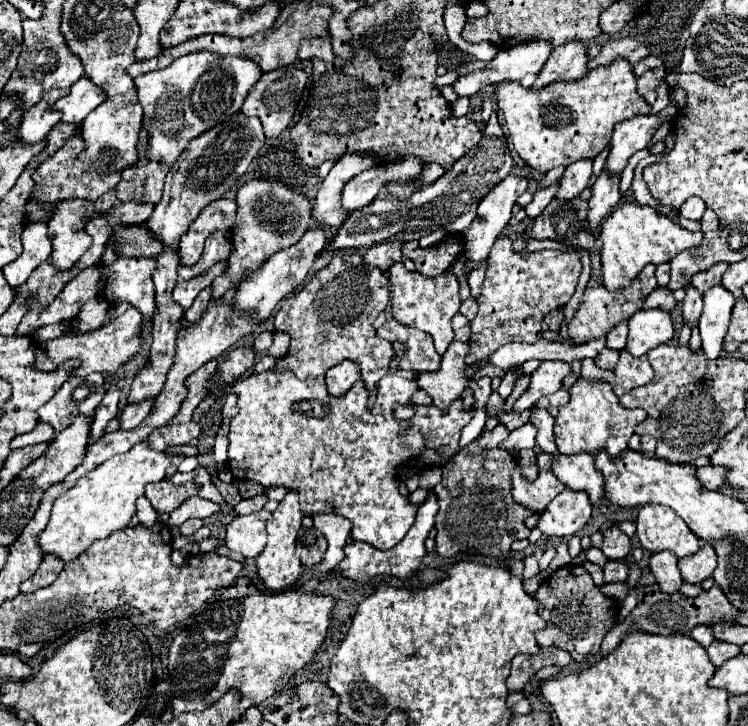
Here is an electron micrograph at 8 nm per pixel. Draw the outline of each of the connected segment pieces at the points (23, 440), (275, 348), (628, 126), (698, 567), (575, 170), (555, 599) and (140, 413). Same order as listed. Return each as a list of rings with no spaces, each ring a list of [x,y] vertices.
[[[38,424],[32,432],[28,434],[20,434],[12,440],[10,448],[20,448],[20,446],[30,446],[30,444],[40,444],[40,442],[50,442],[54,438],[54,430],[50,428],[50,424]]]
[[[274,332],[274,342],[272,342],[270,350],[268,350],[268,356],[280,358],[280,356],[286,354],[288,346],[290,346],[290,336],[284,334],[284,332]]]
[[[664,112],[660,114],[646,114],[646,116],[634,116],[630,120],[622,120],[614,126],[612,142],[610,142],[610,156],[606,160],[606,170],[612,174],[620,174],[626,166],[628,158],[646,148],[646,144],[652,140],[656,130],[666,122]]]
[[[710,544],[700,546],[698,552],[690,554],[688,558],[678,560],[678,568],[682,572],[684,582],[690,584],[702,584],[702,580],[710,578],[716,568],[716,554]]]
[[[578,160],[566,166],[566,172],[560,178],[560,190],[556,198],[572,200],[580,196],[580,192],[590,184],[590,176],[592,176],[592,160]]]
[[[578,564],[558,568],[544,580],[534,598],[540,602],[540,616],[546,620],[546,628],[536,634],[538,644],[564,648],[576,662],[598,654],[602,638],[614,626],[614,616],[618,612],[618,602],[606,598],[592,576]]]
[[[146,400],[146,404],[128,404],[122,414],[120,414],[120,428],[122,430],[130,430],[136,428],[148,414],[152,408],[154,400]]]

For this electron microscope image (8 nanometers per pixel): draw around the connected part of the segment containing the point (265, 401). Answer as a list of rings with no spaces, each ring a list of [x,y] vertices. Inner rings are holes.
[[[398,368],[396,372],[388,372],[380,382],[378,382],[378,388],[376,388],[376,402],[372,408],[368,408],[368,400],[370,400],[370,392],[366,392],[366,384],[362,380],[358,380],[344,396],[330,396],[330,392],[326,390],[326,384],[324,384],[324,376],[318,376],[318,378],[310,378],[310,380],[298,380],[292,372],[262,372],[258,376],[248,376],[244,380],[240,380],[238,384],[232,386],[232,390],[236,390],[238,394],[238,414],[230,420],[230,428],[228,428],[228,464],[230,464],[230,470],[234,474],[234,478],[240,478],[240,480],[252,480],[252,482],[258,482],[260,486],[268,488],[268,486],[282,486],[286,490],[290,488],[298,488],[300,490],[300,506],[302,506],[302,512],[304,514],[326,514],[326,512],[334,512],[338,516],[344,516],[352,522],[352,538],[354,540],[360,540],[360,542],[366,542],[366,544],[372,544],[374,548],[378,550],[390,550],[392,546],[396,546],[404,536],[406,532],[410,530],[410,526],[414,524],[414,516],[416,516],[416,506],[412,506],[400,492],[398,492],[398,464],[406,464],[410,460],[410,464],[414,466],[424,466],[424,464],[442,464],[442,460],[448,460],[450,456],[454,456],[458,450],[460,450],[460,432],[462,428],[472,420],[472,410],[466,410],[464,404],[462,404],[462,398],[454,400],[450,404],[450,410],[442,412],[440,408],[436,408],[434,404],[428,404],[428,406],[422,406],[422,404],[414,404],[410,398],[412,394],[416,394],[420,388],[416,384],[416,374],[410,372],[410,370],[402,370]],[[402,404],[402,406],[410,406],[414,410],[414,416],[410,420],[398,420],[394,416],[394,408]]]

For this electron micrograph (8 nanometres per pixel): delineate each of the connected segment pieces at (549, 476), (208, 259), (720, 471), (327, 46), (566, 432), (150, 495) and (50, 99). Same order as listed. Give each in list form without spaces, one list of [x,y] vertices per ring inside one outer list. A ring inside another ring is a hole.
[[[538,454],[538,460],[536,460],[538,478],[536,478],[536,482],[526,482],[520,474],[520,468],[514,470],[512,496],[516,502],[520,502],[522,506],[526,506],[534,512],[542,512],[550,504],[550,500],[564,490],[564,484],[552,474],[550,462],[552,462],[550,456]]]
[[[214,232],[214,236],[206,238],[204,244],[204,252],[200,256],[200,272],[212,268],[218,262],[226,262],[230,258],[230,250],[232,250],[232,240],[230,240],[230,232]]]
[[[718,466],[698,468],[698,480],[706,490],[718,490],[724,484],[724,478],[726,478],[726,468],[718,468]]]
[[[324,36],[322,40],[318,40],[318,38],[314,38],[314,40],[302,40],[298,58],[300,58],[300,60],[320,58],[320,60],[324,60],[324,62],[334,60],[334,52],[332,52],[332,44],[330,44],[330,36]]]
[[[580,378],[570,390],[570,402],[558,410],[554,432],[558,450],[564,454],[590,452],[594,454],[600,448],[606,448],[608,454],[618,456],[628,448],[628,440],[634,434],[634,428],[646,418],[642,410],[626,410],[620,406],[618,396],[612,392],[612,386],[604,380],[586,380]]]
[[[162,480],[158,484],[148,484],[146,486],[146,498],[152,502],[156,512],[172,512],[176,510],[184,500],[194,496],[198,492],[198,486],[194,482],[176,486],[168,480]]]
[[[50,90],[46,92],[46,96],[30,110],[24,112],[22,116],[22,124],[20,124],[20,136],[22,136],[22,142],[24,144],[38,144],[46,138],[46,134],[50,132],[50,128],[60,122],[60,116],[58,112],[54,112],[50,106],[66,96],[68,90]]]

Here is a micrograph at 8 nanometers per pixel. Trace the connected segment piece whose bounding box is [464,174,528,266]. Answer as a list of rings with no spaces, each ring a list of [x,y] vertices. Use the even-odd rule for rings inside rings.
[[[510,174],[506,180],[502,180],[502,184],[494,186],[486,196],[484,196],[484,202],[478,204],[478,216],[476,220],[470,224],[470,228],[464,232],[466,236],[466,248],[464,248],[464,254],[472,260],[472,266],[476,266],[478,262],[486,260],[488,254],[490,254],[490,248],[492,244],[496,242],[498,234],[504,230],[504,226],[510,222],[512,218],[512,206],[516,204],[516,198],[526,192],[528,188],[528,180],[526,178],[520,178],[520,176],[514,176]]]

